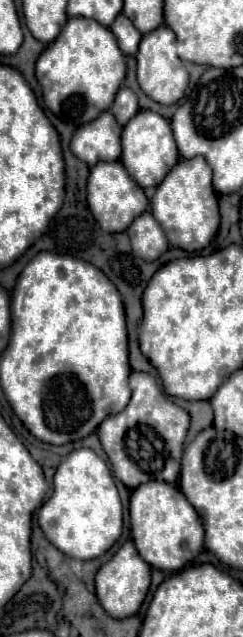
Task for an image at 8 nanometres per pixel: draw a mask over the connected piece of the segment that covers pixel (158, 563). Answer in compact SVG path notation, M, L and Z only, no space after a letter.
M151 480L135 488L129 502L129 518L131 536L135 548L139 548L139 556L157 570L177 572L193 562L193 558L203 550L203 524L199 514L175 484Z

